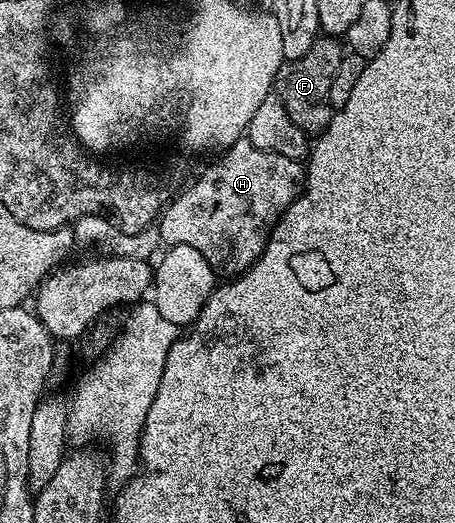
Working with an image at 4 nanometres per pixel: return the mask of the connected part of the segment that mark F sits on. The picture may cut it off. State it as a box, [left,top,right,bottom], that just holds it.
[273,33,344,137]

